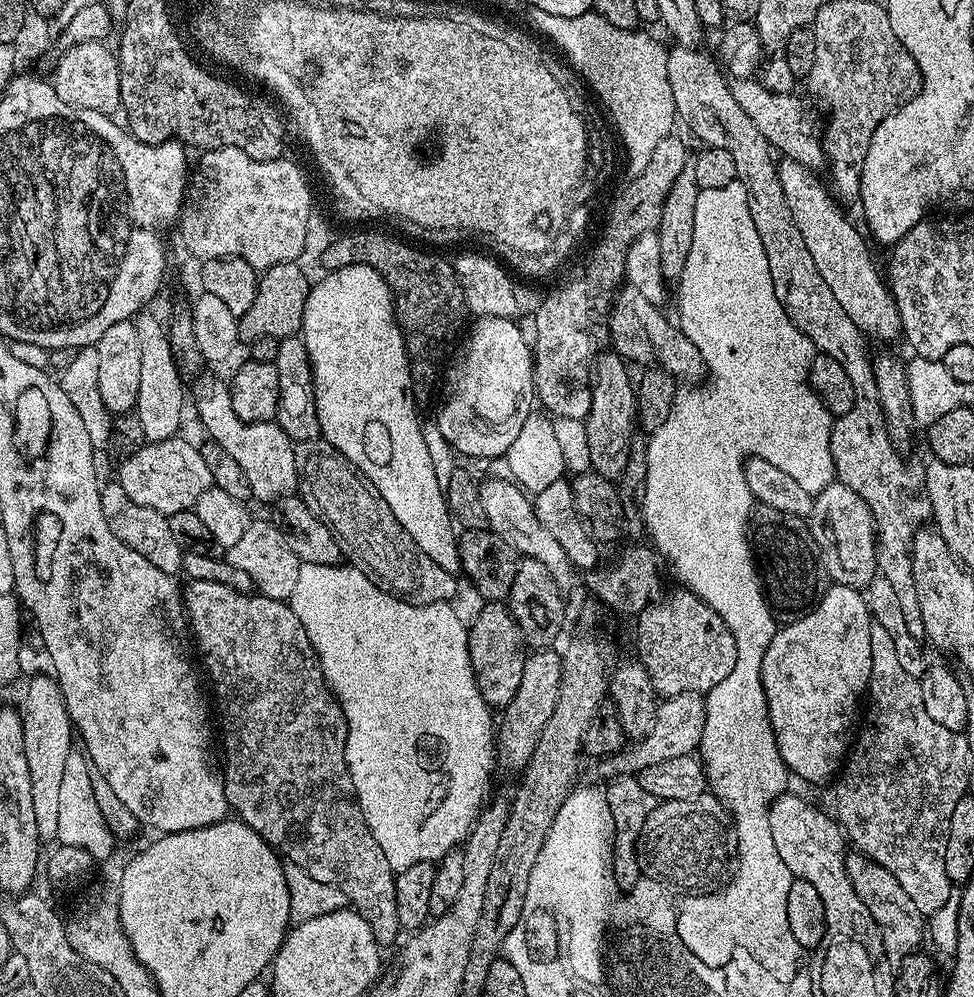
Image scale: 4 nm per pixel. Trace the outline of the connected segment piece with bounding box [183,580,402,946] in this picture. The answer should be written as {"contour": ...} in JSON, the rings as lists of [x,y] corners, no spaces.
{"contour":[[[191,581],[183,589],[184,611],[191,635],[196,635],[196,644],[200,647],[200,656],[208,667],[208,676],[212,679],[212,692],[216,695],[216,708],[220,711],[220,728],[224,731],[224,768],[222,767],[222,779],[226,790],[226,802],[231,815],[241,820],[250,830],[257,832],[261,838],[272,848],[276,849],[281,857],[286,858],[287,863],[294,866],[302,866],[310,878],[318,878],[318,882],[326,882],[342,894],[346,894],[351,911],[359,914],[366,921],[366,926],[374,933],[374,938],[382,946],[388,946],[396,940],[396,935],[401,935],[402,929],[398,922],[398,902],[394,899],[396,889],[396,872],[386,862],[386,854],[382,854],[382,846],[374,842],[374,834],[368,829],[368,823],[360,812],[360,803],[356,800],[356,791],[352,775],[348,769],[346,754],[346,742],[348,741],[348,727],[346,718],[342,714],[342,706],[336,701],[336,695],[328,689],[324,675],[320,669],[320,660],[312,648],[310,638],[306,634],[306,626],[294,614],[291,603],[274,598],[266,598],[259,594],[239,592],[230,586],[222,586],[222,582],[198,582]]]}

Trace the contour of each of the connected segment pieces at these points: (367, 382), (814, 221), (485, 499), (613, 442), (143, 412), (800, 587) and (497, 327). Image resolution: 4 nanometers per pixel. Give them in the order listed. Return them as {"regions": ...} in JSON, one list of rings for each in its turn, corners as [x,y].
{"regions":[[[[362,264],[342,266],[332,271],[325,271],[323,275],[324,277],[317,284],[315,281],[308,289],[306,310],[302,314],[302,326],[299,331],[299,335],[306,346],[306,354],[310,358],[310,366],[312,367],[314,398],[318,406],[320,435],[323,439],[330,442],[333,450],[339,453],[339,455],[346,457],[362,473],[364,479],[375,488],[377,494],[386,502],[386,506],[390,506],[394,518],[398,518],[402,530],[406,530],[406,534],[410,534],[410,538],[414,538],[414,542],[418,546],[418,550],[422,550],[422,554],[426,554],[434,562],[438,562],[438,566],[442,566],[442,570],[453,574],[459,573],[460,559],[458,558],[458,546],[456,545],[458,532],[454,527],[451,514],[448,513],[448,503],[444,501],[444,489],[440,488],[437,475],[434,474],[433,463],[430,462],[430,453],[426,448],[421,428],[422,420],[416,417],[416,400],[418,400],[418,396],[414,391],[414,377],[412,375],[412,366],[409,361],[404,334],[401,331],[399,322],[396,320],[396,307],[393,304],[392,292],[388,289],[387,282],[385,282],[378,270]]],[[[784,158],[776,166],[776,177],[782,184],[786,206],[790,206],[794,226],[798,226],[802,242],[806,242],[806,247],[814,258],[814,266],[818,266],[818,274],[826,278],[826,286],[830,286],[834,298],[838,298],[842,310],[850,314],[850,322],[854,322],[854,326],[858,326],[858,330],[863,332],[869,341],[899,341],[904,331],[902,318],[887,279],[882,275],[881,269],[880,272],[876,269],[876,264],[872,261],[865,233],[861,229],[860,233],[844,217],[841,205],[825,185],[823,188],[819,184],[815,176],[817,175],[813,169],[802,162]]],[[[481,479],[478,485],[480,487],[482,510],[486,510],[486,518],[488,519],[488,528],[490,531],[503,538],[503,540],[516,552],[517,557],[534,558],[534,562],[542,562],[542,566],[546,566],[546,570],[550,570],[550,574],[556,579],[557,583],[561,586],[567,585],[568,575],[573,575],[574,572],[570,558],[566,558],[561,544],[546,531],[546,526],[542,526],[542,522],[538,522],[536,505],[530,499],[529,493],[525,492],[519,484],[511,482],[509,479],[485,479],[486,480]]],[[[605,350],[596,357],[592,366],[592,397],[590,398],[590,410],[588,411],[588,419],[584,421],[584,425],[586,426],[586,442],[590,442],[590,462],[592,463],[591,471],[597,472],[602,478],[606,478],[613,482],[619,481],[621,474],[626,470],[626,466],[628,465],[628,455],[632,453],[632,437],[638,428],[636,390],[634,387],[633,377],[628,377],[628,368],[629,365],[614,350]]],[[[148,310],[141,311],[134,320],[138,330],[138,346],[142,350],[142,378],[138,381],[138,398],[134,411],[142,422],[146,441],[155,442],[157,440],[168,440],[181,431],[180,419],[184,416],[184,384],[180,381],[182,372],[176,363],[176,356],[173,354],[168,341],[165,325],[162,320],[160,324],[159,318],[151,316],[150,313],[151,311]]],[[[763,506],[753,507],[752,518],[748,521],[748,547],[752,550],[752,559],[758,569],[764,595],[781,617],[795,618],[816,607],[826,591],[826,576],[822,571],[820,553],[816,550],[811,527],[803,519]]],[[[486,316],[475,323],[448,372],[448,393],[444,396],[440,413],[434,417],[434,423],[456,454],[477,456],[482,462],[488,462],[492,457],[503,457],[510,450],[514,438],[518,438],[522,422],[526,422],[534,410],[536,383],[532,377],[532,350],[522,339],[522,330],[515,319]]]]}

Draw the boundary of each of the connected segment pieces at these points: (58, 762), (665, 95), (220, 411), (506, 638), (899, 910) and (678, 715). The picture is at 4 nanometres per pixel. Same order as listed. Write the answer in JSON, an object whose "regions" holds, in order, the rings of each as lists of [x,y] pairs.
{"regions":[[[[34,676],[27,681],[24,708],[20,712],[22,738],[26,750],[26,767],[30,770],[30,799],[34,806],[34,822],[38,822],[41,841],[56,840],[58,834],[58,805],[62,773],[66,770],[66,754],[74,751],[74,729],[66,710],[60,684],[51,676]]],[[[595,10],[574,18],[540,18],[536,28],[542,35],[548,35],[568,55],[567,63],[608,107],[620,131],[620,140],[628,151],[629,173],[644,170],[654,146],[669,136],[673,131],[672,123],[678,120],[674,98],[670,94],[670,78],[666,74],[666,48],[641,30],[610,26],[610,22],[606,22],[606,18],[602,18]]],[[[208,380],[200,388],[200,401],[196,404],[196,412],[200,415],[200,420],[204,423],[207,435],[226,454],[234,457],[234,462],[242,466],[246,479],[250,482],[250,490],[253,497],[258,501],[272,500],[278,502],[285,494],[292,494],[297,491],[298,477],[296,475],[296,463],[294,454],[296,453],[294,442],[285,434],[275,422],[266,424],[247,424],[234,414],[229,385],[220,380]]],[[[490,600],[479,606],[481,608],[477,610],[472,624],[467,625],[468,657],[474,670],[476,692],[482,694],[489,709],[503,710],[510,702],[510,698],[514,698],[518,685],[522,682],[526,637],[518,622],[508,611],[507,603]]],[[[849,851],[845,855],[846,874],[850,876],[850,882],[854,886],[854,894],[866,902],[866,910],[870,910],[870,918],[878,926],[878,934],[882,934],[882,946],[886,950],[886,958],[890,966],[895,970],[911,952],[921,947],[920,939],[926,936],[926,917],[920,913],[918,906],[914,906],[910,894],[898,886],[898,878],[886,870],[878,862],[874,862],[863,852]]],[[[687,692],[661,699],[656,705],[656,720],[648,733],[641,740],[629,743],[614,755],[601,759],[600,772],[608,776],[607,778],[619,778],[646,770],[646,766],[666,762],[666,758],[691,756],[699,749],[702,726],[705,724],[706,710],[703,695]]]]}

